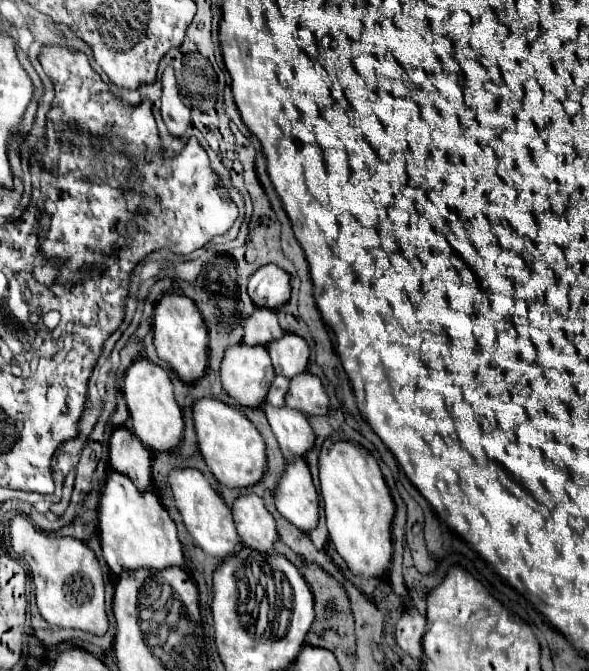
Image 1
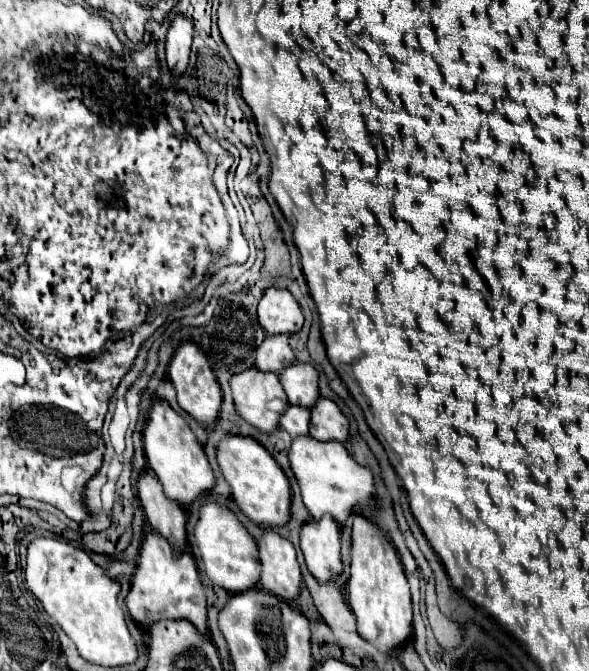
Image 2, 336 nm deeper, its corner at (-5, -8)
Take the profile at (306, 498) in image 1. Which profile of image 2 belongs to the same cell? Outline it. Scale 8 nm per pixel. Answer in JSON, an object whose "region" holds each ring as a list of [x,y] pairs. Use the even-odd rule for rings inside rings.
{"region":[[[330,516],[322,520],[310,520],[302,526],[300,548],[306,560],[310,574],[318,584],[328,584],[340,578],[342,574],[342,556],[340,556],[340,528]]]}

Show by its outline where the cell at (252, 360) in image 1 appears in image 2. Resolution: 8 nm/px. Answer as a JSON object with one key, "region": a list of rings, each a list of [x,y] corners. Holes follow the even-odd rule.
{"region":[[[248,368],[248,370],[232,376],[230,388],[234,394],[234,406],[248,424],[252,424],[254,428],[258,428],[264,434],[270,434],[280,426],[280,416],[288,408],[288,400],[284,400],[284,390],[280,388],[280,380],[276,374],[260,372],[258,368]]]}

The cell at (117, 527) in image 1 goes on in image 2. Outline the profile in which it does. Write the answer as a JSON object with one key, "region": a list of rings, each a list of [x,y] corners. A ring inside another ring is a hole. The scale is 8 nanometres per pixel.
{"region":[[[148,532],[144,538],[132,586],[126,596],[126,606],[132,618],[144,628],[158,620],[188,620],[198,632],[202,632],[204,636],[208,634],[206,594],[192,556],[186,552],[176,554],[172,546],[156,532]]]}

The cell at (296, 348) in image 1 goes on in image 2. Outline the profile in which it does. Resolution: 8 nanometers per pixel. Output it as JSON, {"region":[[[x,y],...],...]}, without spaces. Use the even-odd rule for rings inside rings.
{"region":[[[302,362],[292,364],[292,368],[286,368],[280,374],[280,382],[292,406],[312,408],[320,398],[318,372],[312,364],[302,364]]]}

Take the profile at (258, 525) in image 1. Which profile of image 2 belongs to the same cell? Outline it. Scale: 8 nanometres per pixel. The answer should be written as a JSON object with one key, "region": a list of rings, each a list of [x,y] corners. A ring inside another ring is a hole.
{"region":[[[266,530],[266,534],[258,542],[258,550],[262,564],[260,572],[262,588],[286,602],[298,598],[302,574],[292,542],[288,542],[274,530]]]}

